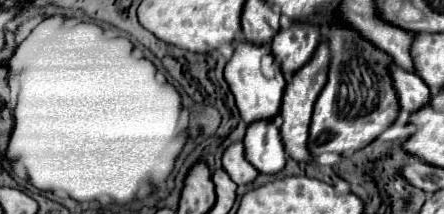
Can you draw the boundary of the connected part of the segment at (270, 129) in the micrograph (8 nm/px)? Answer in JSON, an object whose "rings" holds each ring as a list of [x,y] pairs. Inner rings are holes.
{"rings":[[[281,119],[255,121],[245,131],[245,157],[259,173],[277,173],[285,167],[285,151],[279,137]]]}

